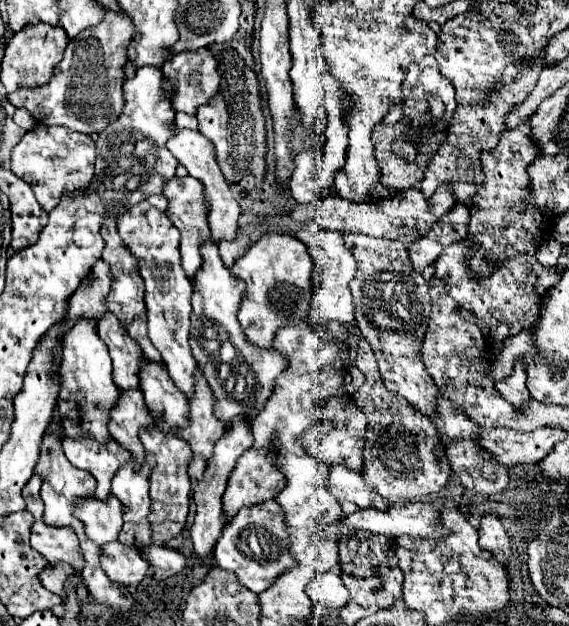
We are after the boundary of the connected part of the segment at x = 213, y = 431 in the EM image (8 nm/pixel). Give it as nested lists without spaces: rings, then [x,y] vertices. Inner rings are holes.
[[[195,368],[195,392],[189,398],[189,426],[177,428],[175,434],[191,444],[195,456],[209,460],[215,442],[223,436],[223,424],[215,418],[213,412],[215,398],[201,374],[201,368]]]

